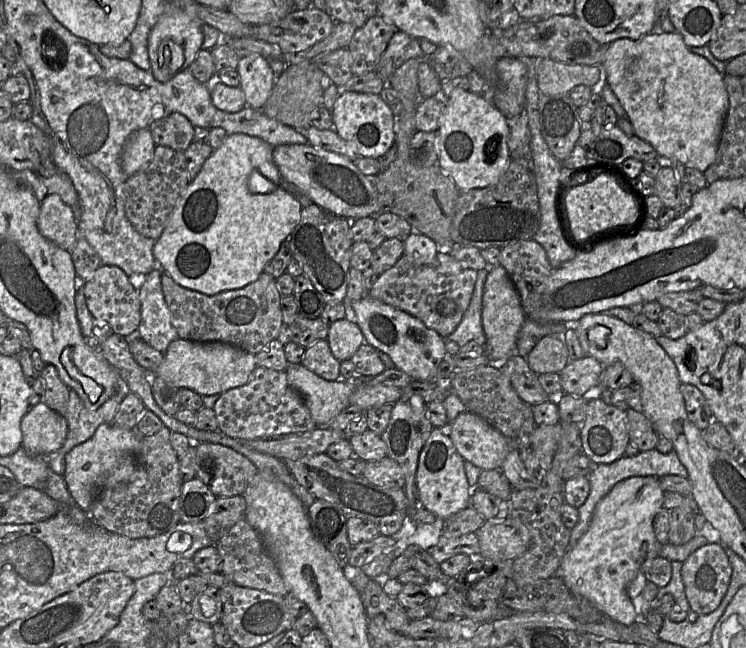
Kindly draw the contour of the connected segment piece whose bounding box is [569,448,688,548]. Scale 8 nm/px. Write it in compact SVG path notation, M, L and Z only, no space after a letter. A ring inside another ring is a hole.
M656 448L648 451L640 451L635 456L623 456L611 464L599 464L588 477L590 483L590 493L586 502L578 508L579 521L575 528L571 530L569 548L575 545L585 534L589 528L590 522L599 502L619 482L635 476L653 476L659 478L665 475L679 475L688 479L688 471L680 462L680 459L674 449L666 454L659 452Z

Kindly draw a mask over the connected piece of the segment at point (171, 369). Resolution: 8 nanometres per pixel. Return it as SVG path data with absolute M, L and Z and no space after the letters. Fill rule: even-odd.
M177 338L169 344L162 363L150 379L160 377L178 388L188 388L201 396L207 396L245 385L256 367L255 355L230 343L195 342Z

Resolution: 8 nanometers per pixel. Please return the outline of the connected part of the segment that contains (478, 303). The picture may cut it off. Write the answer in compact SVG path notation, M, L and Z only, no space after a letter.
M488 265L485 269L478 271L469 307L459 326L447 338L447 340L457 343L460 349L470 341L485 346L486 336L482 325L482 296L489 270Z

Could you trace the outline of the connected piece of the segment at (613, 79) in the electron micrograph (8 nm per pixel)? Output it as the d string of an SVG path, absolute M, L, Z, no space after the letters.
M659 23L653 30L638 39L620 38L607 45L602 69L606 76L606 85L610 87L627 113L627 118L632 123L635 134L650 143L660 157L667 163L681 163L684 166L692 166L704 172L714 161L725 116L729 107L728 94L724 85L725 74L720 73L706 58L693 53L685 44L682 35L678 32L663 32Z

